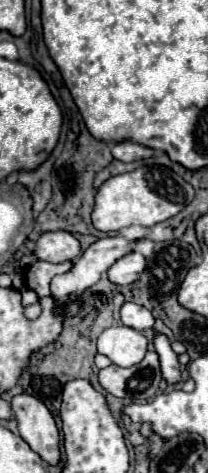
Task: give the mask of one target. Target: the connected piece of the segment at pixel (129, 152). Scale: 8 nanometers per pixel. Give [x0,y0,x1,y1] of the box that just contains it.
[111,142,153,162]

